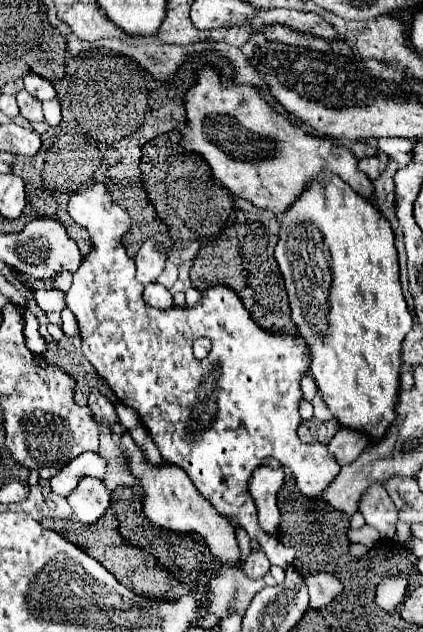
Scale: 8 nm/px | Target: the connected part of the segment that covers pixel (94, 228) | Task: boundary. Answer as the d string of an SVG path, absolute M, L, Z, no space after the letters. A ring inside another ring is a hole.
M95 182L85 190L71 194L67 214L87 230L93 244L79 270L73 274L73 284L65 296L67 308L79 322L83 356L95 366L97 374L107 380L121 404L137 412L163 460L183 468L195 488L205 494L219 514L225 514L231 522L239 522L249 536L257 540L271 564L289 568L295 552L259 528L255 502L247 492L247 482L265 458L273 457L283 467L290 468L297 487L305 496L315 498L327 490L341 470L325 444L303 444L297 438L297 428L301 424L299 400L303 398L299 384L311 366L311 354L305 340L301 334L275 334L263 330L251 318L241 298L221 284L209 286L193 308L173 306L171 310L157 310L147 306L143 302L143 286L135 278L135 262L127 256L125 246L121 244L121 238L131 228L129 212L113 202L105 182ZM197 338L209 338L213 344L205 360L193 356L193 342Z

